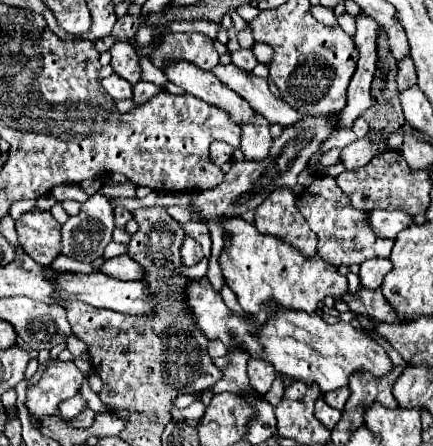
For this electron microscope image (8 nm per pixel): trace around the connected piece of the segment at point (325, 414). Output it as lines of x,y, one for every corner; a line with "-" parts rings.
322,397
316,401
316,417
318,417
318,421
320,421
322,425
326,425
328,429
332,429
332,427
340,421
340,415
342,415
342,413
340,413
338,409
328,407

